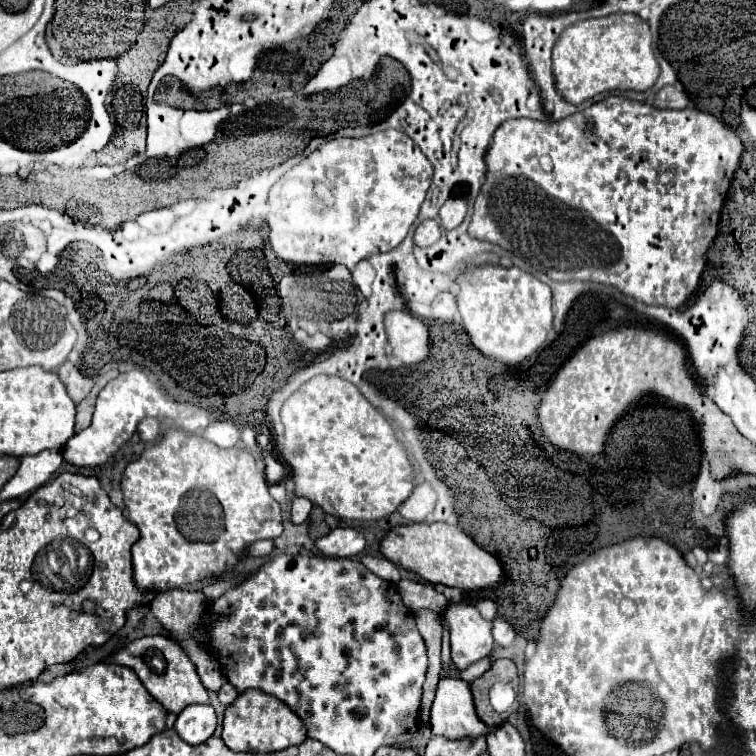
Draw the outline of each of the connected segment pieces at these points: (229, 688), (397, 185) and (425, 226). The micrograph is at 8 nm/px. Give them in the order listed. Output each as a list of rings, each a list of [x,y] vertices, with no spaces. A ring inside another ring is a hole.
[[[226,682],[226,684],[222,686],[222,692],[218,692],[218,698],[220,698],[220,702],[222,702],[224,706],[232,704],[232,702],[236,700],[236,696],[238,696],[238,690],[236,690],[230,682]]]
[[[386,130],[386,132],[376,132],[376,134],[370,134],[370,136],[362,136],[362,138],[336,138],[336,140],[330,140],[330,142],[326,142],[326,144],[322,144],[322,146],[318,146],[312,154],[308,154],[300,164],[296,164],[292,170],[288,170],[286,174],[282,174],[276,182],[274,182],[274,190],[270,190],[270,192],[266,192],[266,198],[258,198],[258,200],[262,200],[262,202],[266,202],[266,206],[262,208],[264,210],[264,218],[266,218],[266,222],[270,222],[268,226],[270,226],[270,234],[268,234],[268,238],[270,238],[270,244],[272,244],[272,248],[274,248],[274,252],[280,256],[280,258],[284,258],[286,262],[294,262],[294,264],[344,264],[344,266],[348,266],[348,268],[354,268],[360,260],[364,260],[364,258],[368,258],[368,256],[372,256],[372,254],[380,254],[380,246],[376,246],[376,240],[378,240],[378,244],[382,242],[382,252],[388,252],[388,250],[392,250],[392,248],[396,248],[404,238],[406,238],[406,232],[408,232],[408,228],[414,224],[414,220],[416,220],[416,216],[418,216],[418,212],[420,212],[420,206],[422,206],[422,202],[424,202],[424,198],[426,198],[426,192],[428,192],[428,188],[430,188],[430,184],[432,184],[432,174],[434,174],[434,168],[432,168],[432,164],[430,164],[430,160],[424,156],[424,152],[420,150],[420,146],[410,138],[410,136],[406,136],[404,132],[400,132],[400,130]],[[306,208],[310,208],[310,214],[312,214],[312,208],[320,208],[322,210],[322,216],[318,218],[318,216],[314,216],[314,220],[312,220],[312,216],[310,216],[310,220],[304,216],[306,214]],[[354,214],[356,214],[356,224],[346,224],[346,220],[354,220]],[[332,222],[344,222],[344,224],[338,224],[338,230],[336,230],[336,240],[334,240],[334,236],[332,236]]]
[[[424,220],[414,232],[414,244],[416,246],[432,246],[440,238],[440,228],[434,220]]]

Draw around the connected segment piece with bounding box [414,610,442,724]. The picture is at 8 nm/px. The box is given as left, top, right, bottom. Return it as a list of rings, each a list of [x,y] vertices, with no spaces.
[[[422,610],[414,612],[418,630],[426,642],[428,648],[428,672],[426,672],[426,682],[424,682],[424,692],[422,692],[422,704],[420,704],[420,720],[422,724],[428,724],[428,712],[430,704],[434,700],[434,688],[440,680],[442,664],[440,664],[440,640],[442,640],[442,620],[440,614]]]

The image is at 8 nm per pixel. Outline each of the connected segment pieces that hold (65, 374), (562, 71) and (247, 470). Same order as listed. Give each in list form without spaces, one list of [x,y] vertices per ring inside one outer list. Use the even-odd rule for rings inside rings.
[[[64,362],[58,370],[58,376],[60,376],[60,380],[64,382],[64,386],[68,390],[68,396],[76,404],[80,404],[88,396],[88,392],[92,390],[92,380],[82,376],[72,362]]]
[[[610,14],[574,22],[554,44],[552,66],[558,92],[576,106],[614,88],[644,92],[654,86],[660,74],[660,66],[652,52],[650,26],[638,14]]]
[[[166,428],[158,444],[142,450],[140,458],[126,466],[120,486],[128,518],[140,530],[140,540],[132,546],[132,560],[136,584],[144,590],[164,592],[204,578],[216,578],[232,570],[252,542],[282,534],[280,504],[270,496],[264,472],[256,468],[252,454],[240,448],[222,450],[206,438],[188,436],[178,428]]]

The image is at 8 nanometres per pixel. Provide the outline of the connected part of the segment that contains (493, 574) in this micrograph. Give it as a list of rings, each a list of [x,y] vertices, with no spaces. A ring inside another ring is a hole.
[[[404,524],[392,528],[382,540],[382,554],[394,564],[422,576],[430,584],[454,586],[464,592],[494,588],[504,582],[500,562],[480,548],[462,528],[450,524]]]

